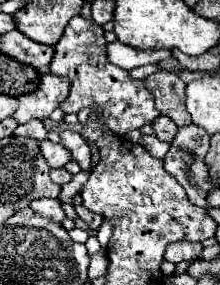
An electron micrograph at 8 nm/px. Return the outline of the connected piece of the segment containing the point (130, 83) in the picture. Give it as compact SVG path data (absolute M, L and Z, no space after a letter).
M75 16L67 28L63 38L53 46L55 56L51 60L51 72L57 76L67 76L71 80L71 94L59 106L65 114L79 112L81 108L101 108L103 122L119 136L129 130L141 128L145 124L153 124L159 116L155 108L155 100L145 86L145 80L133 80L127 70L111 64L107 60L107 40L103 36L103 28L97 26L93 20L85 20Z

